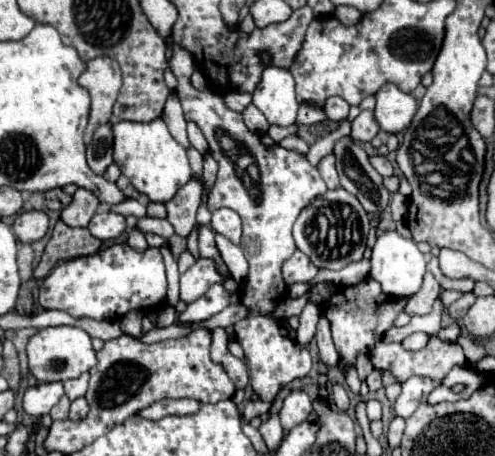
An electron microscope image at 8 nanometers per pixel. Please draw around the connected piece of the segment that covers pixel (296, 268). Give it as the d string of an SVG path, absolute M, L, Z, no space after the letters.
M295 251L283 265L283 279L285 279L287 285L309 283L317 273L319 273L319 269L301 251Z

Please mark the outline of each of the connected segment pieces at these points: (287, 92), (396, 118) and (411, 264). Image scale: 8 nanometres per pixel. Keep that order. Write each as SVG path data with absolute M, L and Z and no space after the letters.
M267 67L253 91L253 105L273 125L293 125L299 103L295 101L295 81L287 69Z
M387 83L375 97L375 119L379 121L379 127L383 131L399 133L409 127L419 105L419 101L411 93L403 93L395 83Z
M385 231L377 237L377 243L373 247L373 255L371 255L371 271L369 277L379 281L383 291L391 297L409 297L415 295L421 289L421 281L425 275L425 257L419 251L417 243L401 237L397 231Z

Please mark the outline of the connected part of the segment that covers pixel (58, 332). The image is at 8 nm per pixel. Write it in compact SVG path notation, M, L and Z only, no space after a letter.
M47 327L37 331L27 343L27 357L29 357L29 371L41 383L77 379L81 373L91 371L97 365L91 337L87 335L87 331L79 327Z

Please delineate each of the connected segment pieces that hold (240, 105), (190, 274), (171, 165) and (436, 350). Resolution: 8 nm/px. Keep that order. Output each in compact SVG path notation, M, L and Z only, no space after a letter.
M227 93L227 97L223 97L227 107L233 111L243 111L249 103L251 103L251 95L249 93Z
M197 259L195 265L181 275L181 301L191 303L199 299L215 283L221 283L229 293L235 293L239 289L237 281L231 275L225 277L219 273L217 263L213 259Z
M163 119L151 123L135 123L135 121L119 121L113 125L115 135L115 165L121 173L131 181L131 185L149 197L153 203L171 201L177 191L193 177L189 167L187 149L183 149L169 133Z
M431 335L431 339L427 341L427 345L419 351L409 351L405 349L401 343L387 343L387 341L379 341L375 345L375 349L371 351L371 363L375 369L381 371L389 371L399 383L407 381L413 375L419 377L429 377L433 381L441 381L453 367L469 367L469 361L461 349L459 343L449 343L449 341L441 341L437 335Z

